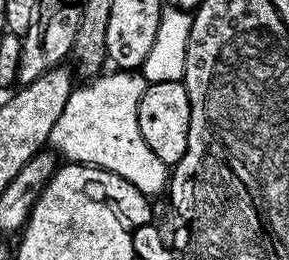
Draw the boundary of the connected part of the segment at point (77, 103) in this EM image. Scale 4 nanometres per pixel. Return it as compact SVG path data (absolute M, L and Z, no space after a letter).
M139 71L112 72L103 73L84 87L71 91L64 111L52 126L49 145L71 163L100 167L128 180L142 194L155 196L167 187L170 170L140 133L139 104L147 80Z

